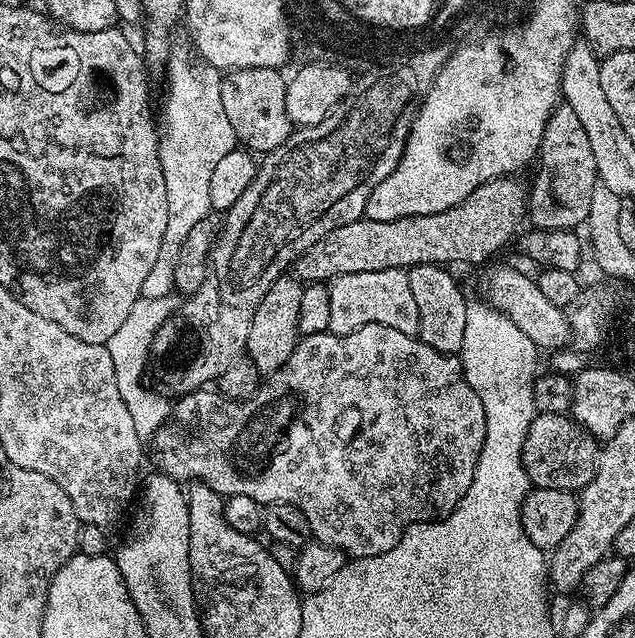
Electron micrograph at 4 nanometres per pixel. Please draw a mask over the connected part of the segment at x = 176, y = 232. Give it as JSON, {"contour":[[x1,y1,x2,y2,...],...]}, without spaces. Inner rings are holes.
{"contour":[[173,51,169,55,166,65,168,93,164,96,164,124,162,120,160,161,162,162,162,174,166,178,168,217,166,218,166,234,162,238,162,250,158,254,158,262,154,262,154,270,150,270,146,282,142,282,140,294,143,298,162,298,173,295,176,288,174,266,178,254,182,250,182,244,186,242,186,236,190,234,190,230,194,230,195,224,202,222,202,218,210,215,214,208,210,200,210,178,213,177,213,171,226,154,230,154,231,151,238,148,234,126,230,124,230,118,226,116,226,110,222,106,221,69,213,68,211,64,204,63,191,51,188,52]]}

